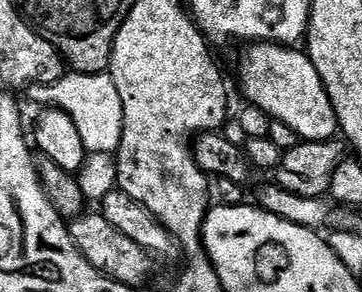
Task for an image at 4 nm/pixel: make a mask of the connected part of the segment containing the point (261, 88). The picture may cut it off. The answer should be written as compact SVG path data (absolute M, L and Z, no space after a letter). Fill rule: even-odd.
M277 42L250 44L243 50L246 51L238 62L238 82L242 85L242 94L249 105L260 107L275 123L283 122L292 133L299 134L297 137L304 142L329 142L339 133L332 100L328 100L320 72L316 72L309 54L298 48L280 46Z

